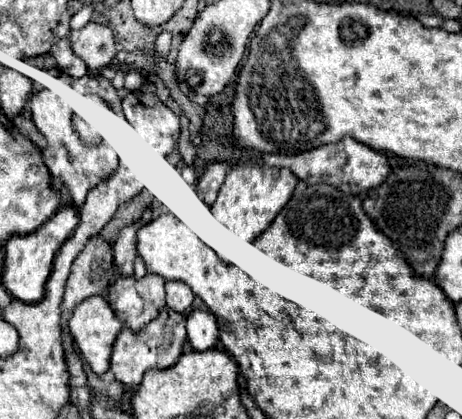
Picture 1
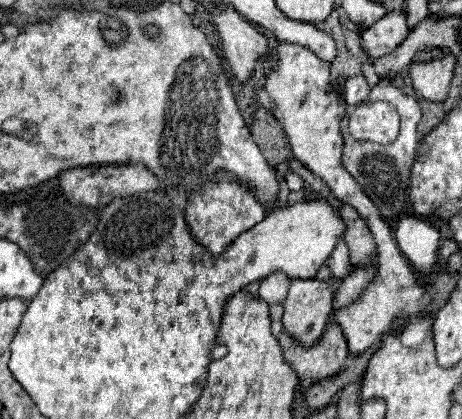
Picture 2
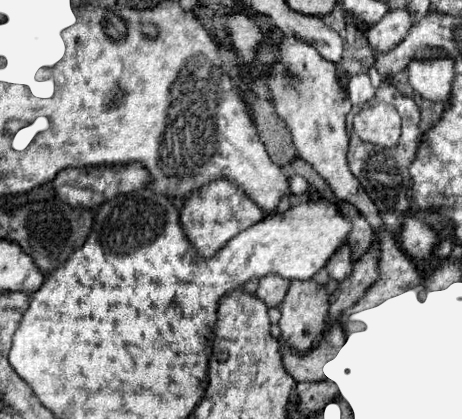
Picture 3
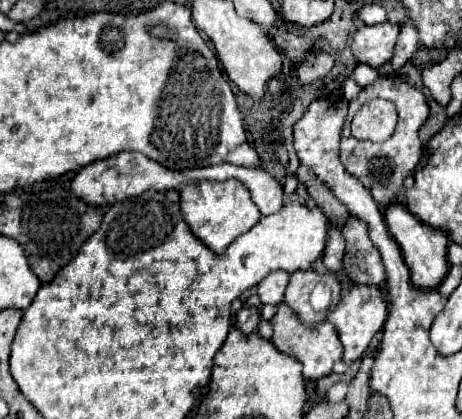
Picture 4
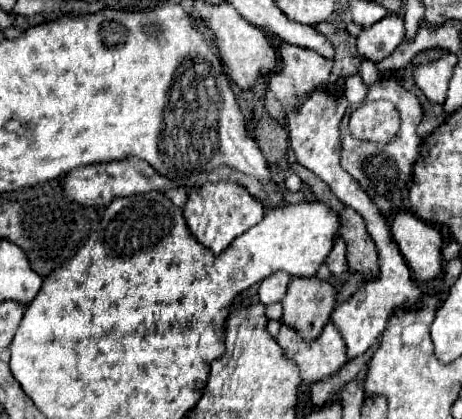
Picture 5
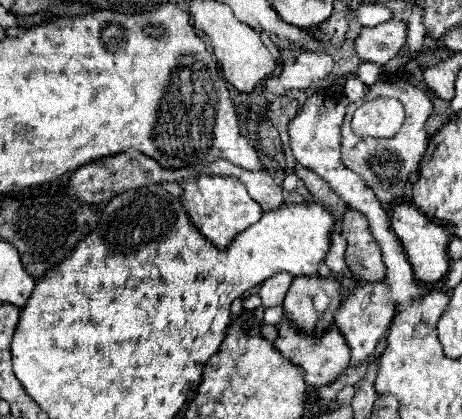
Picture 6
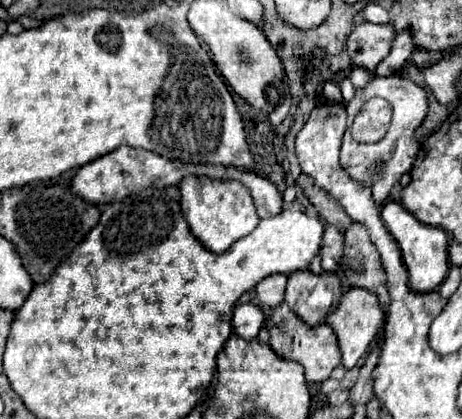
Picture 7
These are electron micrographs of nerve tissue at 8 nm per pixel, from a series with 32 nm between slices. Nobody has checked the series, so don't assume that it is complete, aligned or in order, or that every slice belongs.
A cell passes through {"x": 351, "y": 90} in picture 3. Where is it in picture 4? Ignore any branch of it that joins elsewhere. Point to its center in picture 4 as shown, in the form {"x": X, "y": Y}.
{"x": 351, "y": 90}

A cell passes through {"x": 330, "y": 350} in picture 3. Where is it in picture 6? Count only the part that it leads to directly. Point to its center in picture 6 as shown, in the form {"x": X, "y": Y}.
{"x": 325, "y": 360}

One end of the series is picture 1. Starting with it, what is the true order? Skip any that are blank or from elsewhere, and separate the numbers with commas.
1, 7, 4, 6, 5, 2, 3

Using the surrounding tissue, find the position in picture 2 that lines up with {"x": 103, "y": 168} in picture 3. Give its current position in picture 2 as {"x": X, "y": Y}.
{"x": 104, "y": 170}

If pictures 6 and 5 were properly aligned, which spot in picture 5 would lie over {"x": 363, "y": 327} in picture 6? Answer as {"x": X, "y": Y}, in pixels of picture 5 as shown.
{"x": 358, "y": 326}

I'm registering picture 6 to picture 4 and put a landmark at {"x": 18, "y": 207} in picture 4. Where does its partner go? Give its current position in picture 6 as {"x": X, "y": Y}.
{"x": 15, "y": 208}

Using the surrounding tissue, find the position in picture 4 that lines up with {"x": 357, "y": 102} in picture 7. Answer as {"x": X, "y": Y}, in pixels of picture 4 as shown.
{"x": 359, "y": 101}

